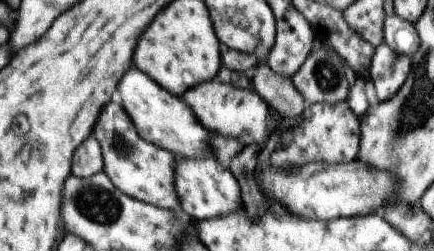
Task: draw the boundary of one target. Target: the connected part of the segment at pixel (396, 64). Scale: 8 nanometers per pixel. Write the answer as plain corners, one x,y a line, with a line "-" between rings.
385,43
374,47
367,79
373,84
378,102
389,100
409,74
409,56
393,52

